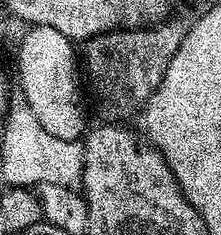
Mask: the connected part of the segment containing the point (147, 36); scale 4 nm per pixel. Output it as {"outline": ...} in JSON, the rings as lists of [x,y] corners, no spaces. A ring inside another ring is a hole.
{"outline":[[[172,21],[132,30],[115,29],[110,33],[96,34],[83,43],[82,64],[90,74],[88,84],[99,121],[108,124],[126,121],[124,119],[135,111],[137,113],[157,90],[170,60],[186,36],[183,25]]]}

